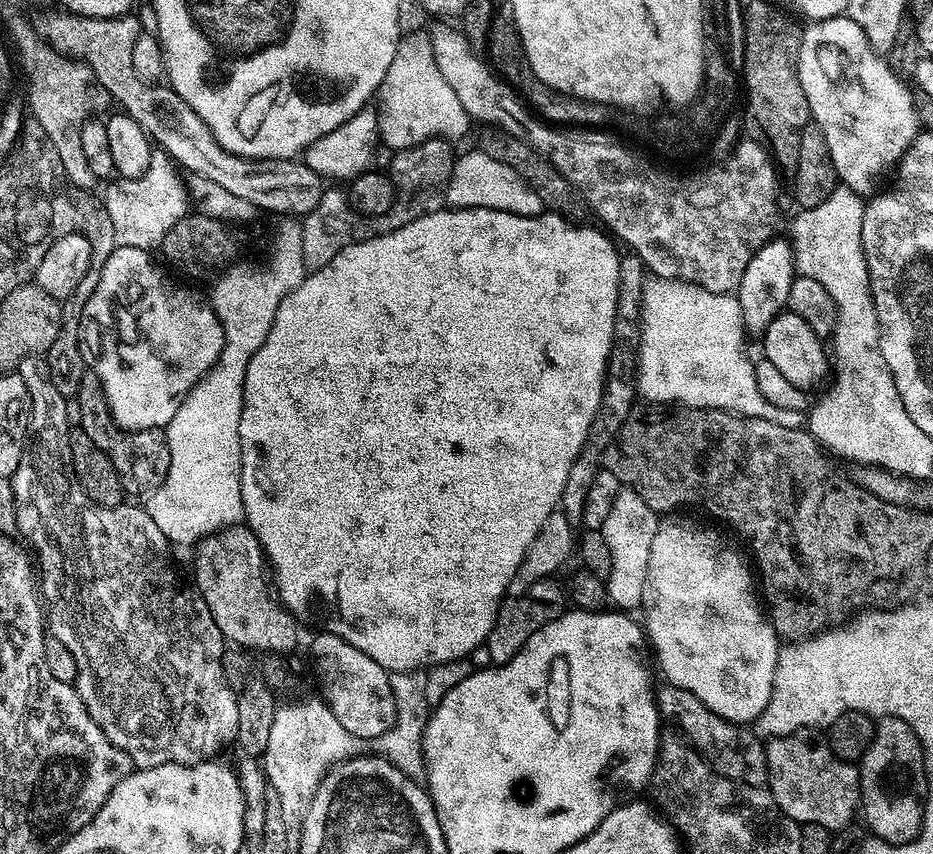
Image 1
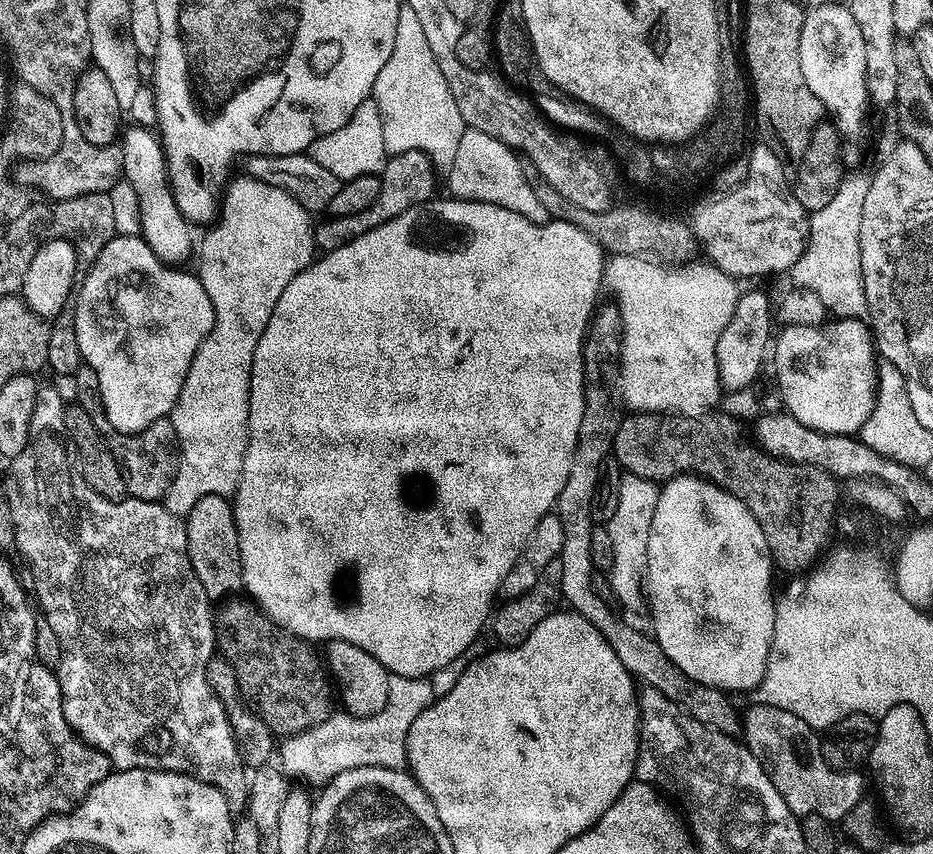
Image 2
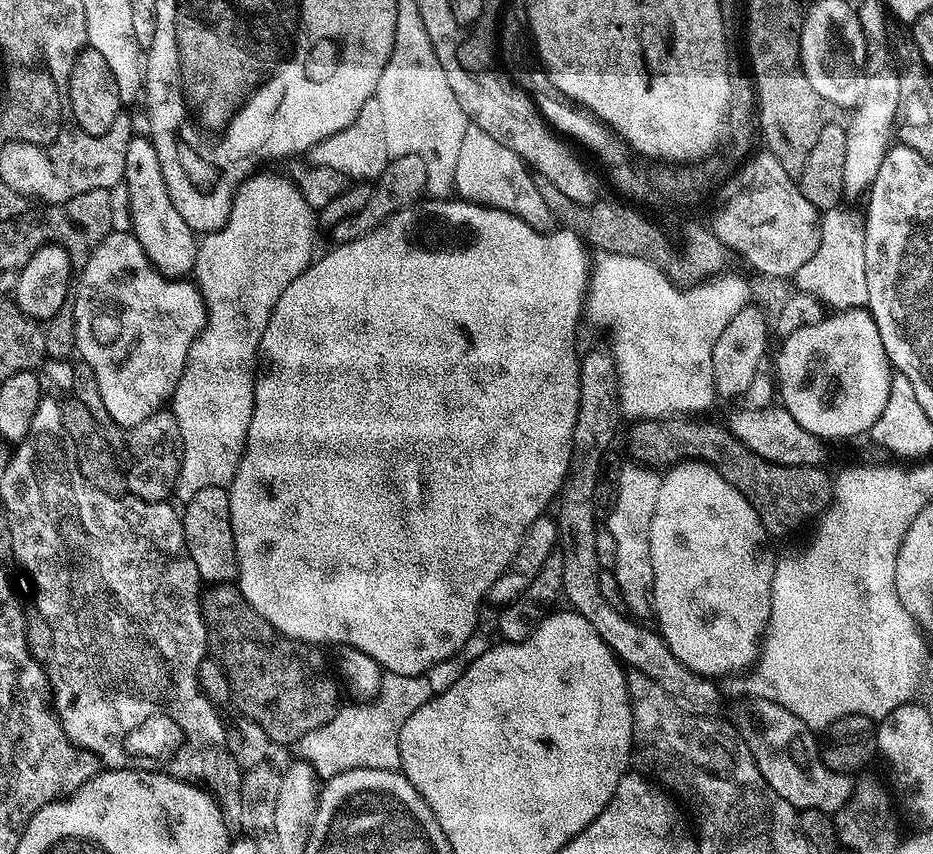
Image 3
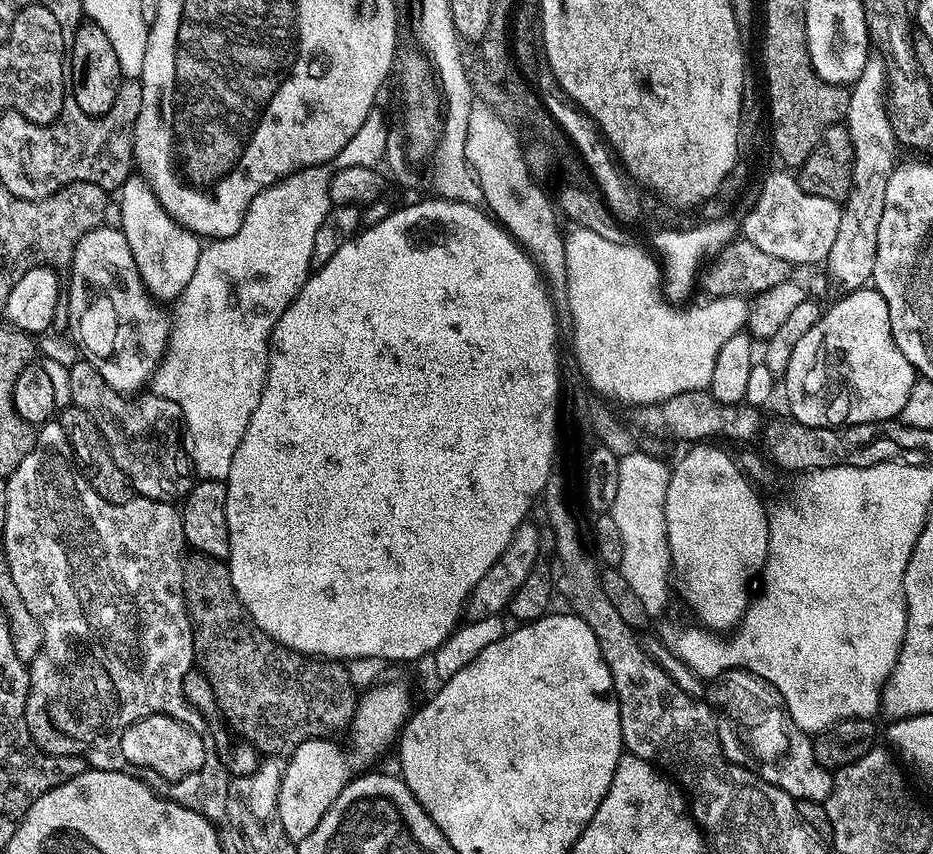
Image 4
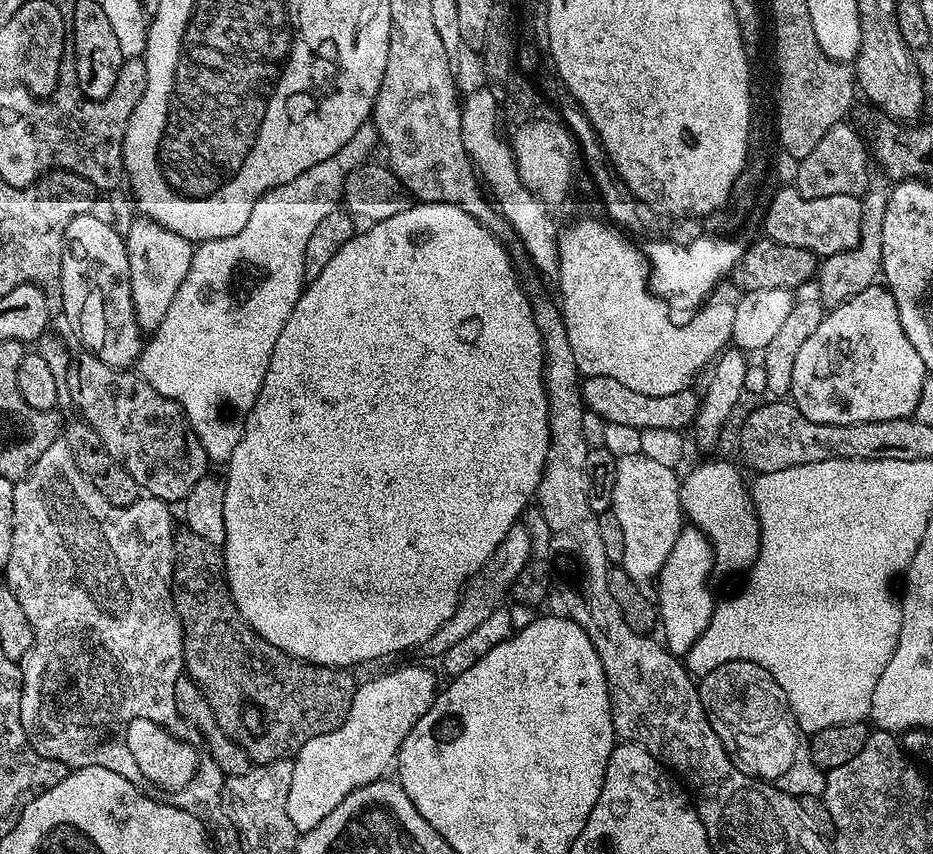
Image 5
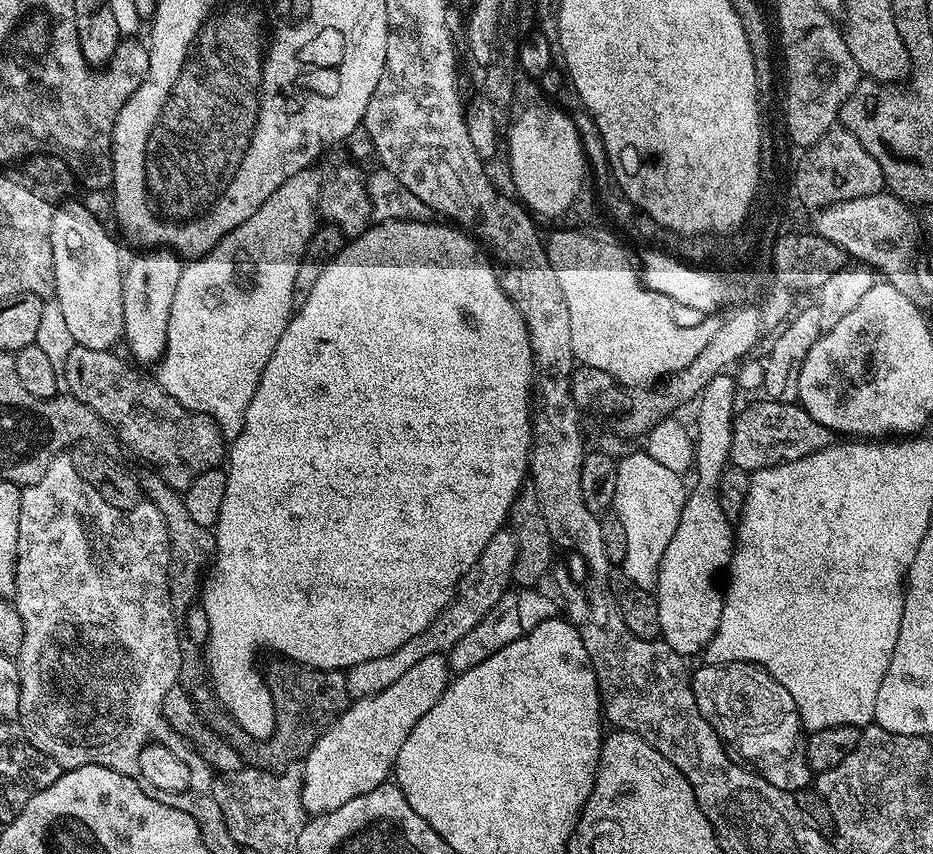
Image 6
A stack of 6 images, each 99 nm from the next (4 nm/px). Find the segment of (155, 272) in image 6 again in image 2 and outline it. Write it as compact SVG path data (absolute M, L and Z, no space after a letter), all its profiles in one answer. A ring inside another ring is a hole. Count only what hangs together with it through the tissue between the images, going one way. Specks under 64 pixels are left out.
M125 127L118 147L123 179L134 186L134 191L138 194L138 204L141 206L140 234L163 264L183 265L183 260L194 252L194 228L178 210L172 197L168 182L168 164L164 160L164 146L160 143L159 135L153 129L151 132L148 128Z

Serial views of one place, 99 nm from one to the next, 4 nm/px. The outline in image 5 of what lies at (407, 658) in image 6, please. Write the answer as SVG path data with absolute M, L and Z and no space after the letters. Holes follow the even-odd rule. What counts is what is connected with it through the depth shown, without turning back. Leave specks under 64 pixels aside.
M517 522L510 530L510 534L506 534L506 538L502 538L498 550L494 550L492 557L468 579L464 591L460 594L460 601L454 614L450 614L450 618L446 622L442 622L442 626L438 626L438 630L434 630L434 634L430 634L428 641L422 645L422 652L428 656L436 656L436 658L444 657L446 650L450 650L450 646L462 642L462 638L466 638L466 634L472 633L485 618L490 618L490 614L494 614L494 610L505 607L514 582L518 578L518 574L522 574L522 566L526 566L529 558L530 536L526 534L524 524Z

